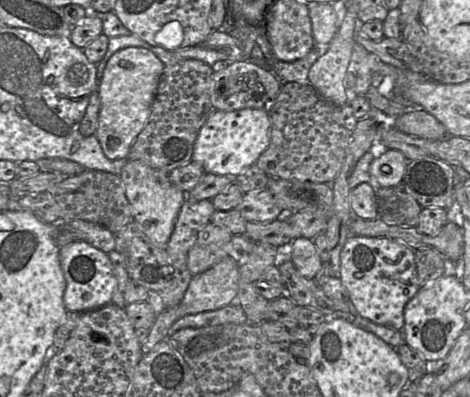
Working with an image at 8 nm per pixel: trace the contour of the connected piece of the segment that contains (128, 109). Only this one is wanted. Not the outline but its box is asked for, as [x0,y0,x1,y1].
[95,47,164,161]

